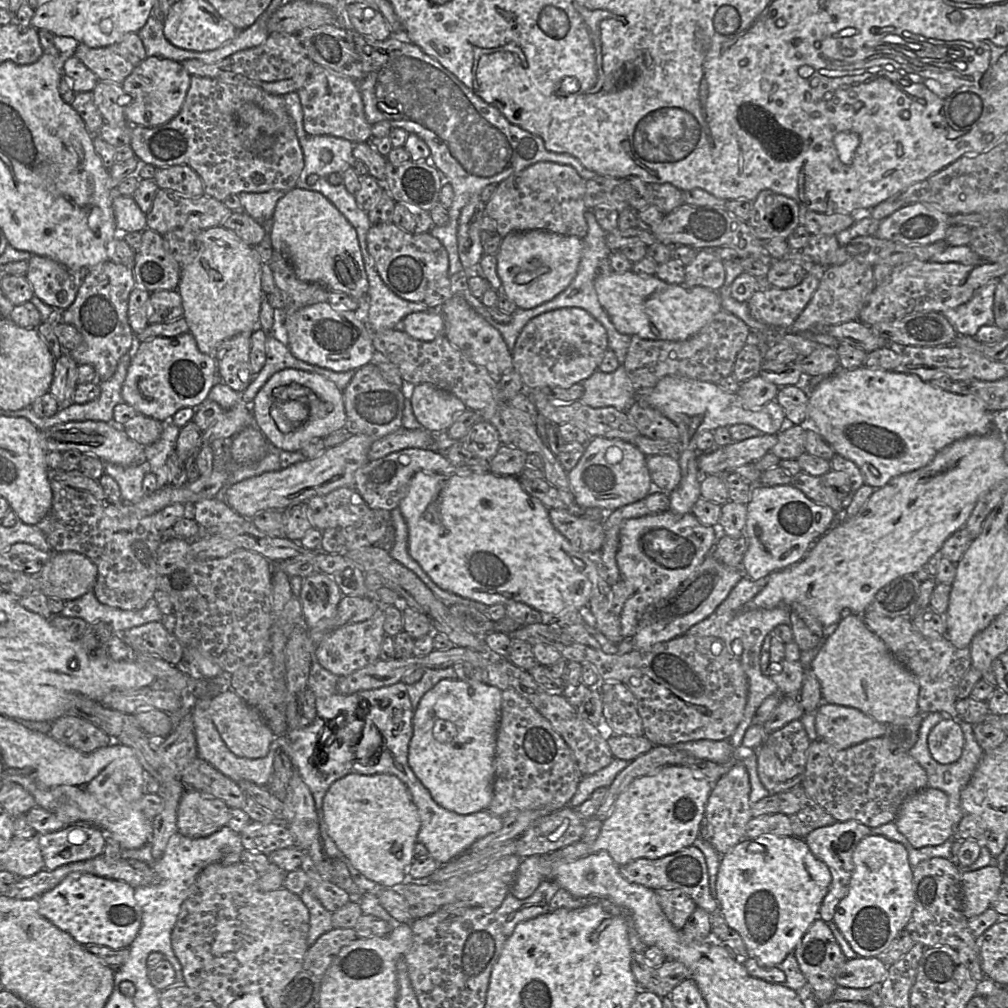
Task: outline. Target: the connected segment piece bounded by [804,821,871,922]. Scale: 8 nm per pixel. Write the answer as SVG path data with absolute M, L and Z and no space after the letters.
M858 821L836 822L813 830L805 838L805 842L812 853L829 868L832 876L831 884L825 895L818 917L824 922L833 922L838 903L846 896L850 879L854 870L853 852L858 843L866 836L871 835L871 828Z

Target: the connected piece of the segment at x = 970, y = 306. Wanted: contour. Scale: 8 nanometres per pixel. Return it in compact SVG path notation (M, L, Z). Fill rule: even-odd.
M994 278L981 287L966 303L941 312L958 334L974 337L982 326L994 326L994 297L1000 279Z

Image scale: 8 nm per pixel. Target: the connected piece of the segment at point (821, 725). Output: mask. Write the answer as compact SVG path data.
M822 702L815 716L819 739L838 749L883 737L886 732L887 724L877 722L853 707Z

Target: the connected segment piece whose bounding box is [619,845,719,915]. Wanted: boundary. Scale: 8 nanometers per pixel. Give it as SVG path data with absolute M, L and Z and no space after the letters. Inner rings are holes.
M692 845L674 854L658 859L641 858L619 866L621 875L629 882L640 884L654 891L662 888L675 888L690 896L697 907L710 915L719 911L716 898L711 894L709 875L705 857L700 849Z

